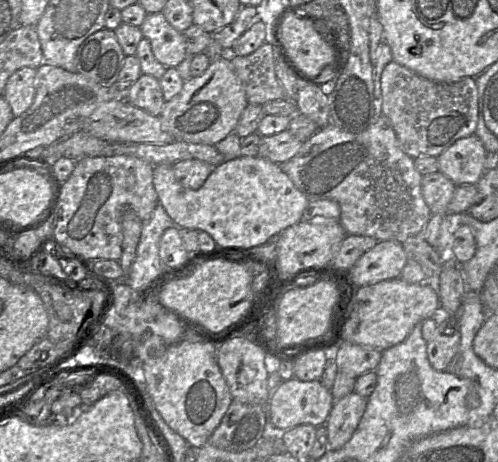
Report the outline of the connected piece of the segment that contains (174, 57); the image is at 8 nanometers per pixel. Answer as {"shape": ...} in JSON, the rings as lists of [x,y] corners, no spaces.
{"shape":[[[161,12],[147,14],[139,28],[150,41],[154,57],[167,68],[177,67],[186,58],[183,34],[173,28]]]}

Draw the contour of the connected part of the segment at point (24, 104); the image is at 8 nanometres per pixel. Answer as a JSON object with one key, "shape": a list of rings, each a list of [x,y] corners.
{"shape":[[[22,67],[7,80],[3,97],[11,107],[14,117],[23,114],[33,103],[36,94],[37,68]]]}

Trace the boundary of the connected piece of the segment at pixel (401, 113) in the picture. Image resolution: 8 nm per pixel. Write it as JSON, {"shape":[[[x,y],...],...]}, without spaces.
{"shape":[[[391,61],[382,72],[380,85],[379,113],[389,121],[401,149],[411,158],[438,157],[457,140],[475,133],[479,114],[479,98],[475,77],[465,77],[455,83],[436,82],[422,77],[395,61]]]}

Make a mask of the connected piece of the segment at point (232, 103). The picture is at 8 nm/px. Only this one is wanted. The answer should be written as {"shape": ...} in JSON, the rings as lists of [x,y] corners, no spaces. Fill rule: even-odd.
{"shape":[[[225,54],[221,58],[214,59],[202,75],[186,80],[181,91],[164,103],[162,112],[158,117],[162,129],[169,133],[174,141],[215,145],[230,133],[234,133],[238,120],[249,103],[245,89],[235,74],[231,56]]]}

